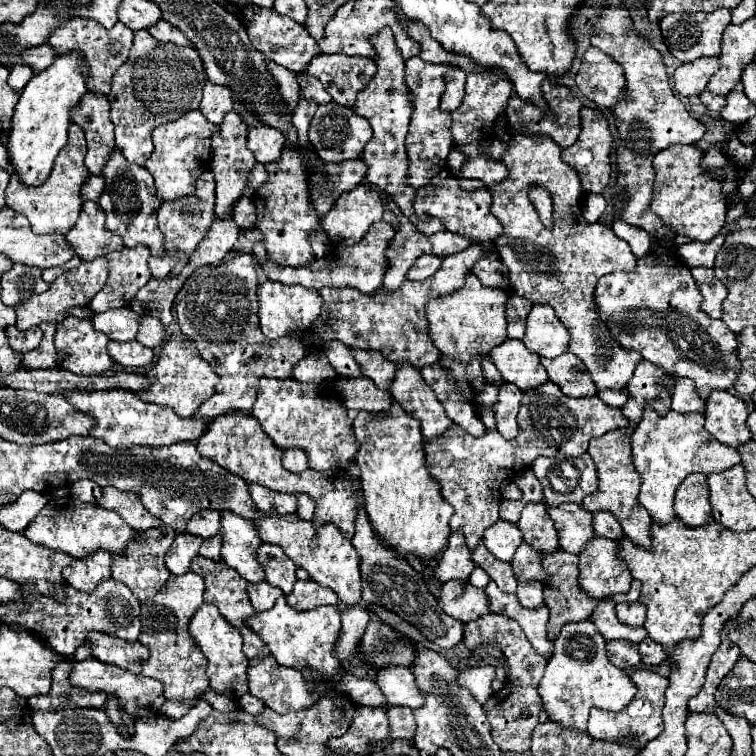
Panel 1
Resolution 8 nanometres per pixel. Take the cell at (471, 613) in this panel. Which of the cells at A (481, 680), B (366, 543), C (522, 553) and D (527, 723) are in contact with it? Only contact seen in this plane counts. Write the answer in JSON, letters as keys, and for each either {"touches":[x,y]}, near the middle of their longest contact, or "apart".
{"A":"apart","B":{"touches":[452,616]},"C":"apart","D":{"touches":[477,617]}}

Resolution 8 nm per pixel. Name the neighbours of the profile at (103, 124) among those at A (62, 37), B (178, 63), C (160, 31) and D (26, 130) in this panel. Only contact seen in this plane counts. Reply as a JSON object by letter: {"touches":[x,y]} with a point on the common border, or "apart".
{"A":{"touches":[97,93]},"B":{"touches":[111,121]},"C":"apart","D":{"touches":[77,105]}}

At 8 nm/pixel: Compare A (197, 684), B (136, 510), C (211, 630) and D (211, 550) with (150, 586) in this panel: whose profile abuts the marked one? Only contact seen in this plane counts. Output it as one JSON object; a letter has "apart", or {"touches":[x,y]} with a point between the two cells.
{"A":{"touches":[158,590]},"B":{"touches":[150,528]},"C":"apart","D":"apart"}

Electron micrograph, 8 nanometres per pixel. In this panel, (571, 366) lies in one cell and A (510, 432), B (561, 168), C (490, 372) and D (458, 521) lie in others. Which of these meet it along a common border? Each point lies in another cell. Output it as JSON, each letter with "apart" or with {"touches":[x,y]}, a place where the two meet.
{"A":"apart","B":{"touches":[585,368]},"C":"apart","D":{"touches":[567,395]}}

